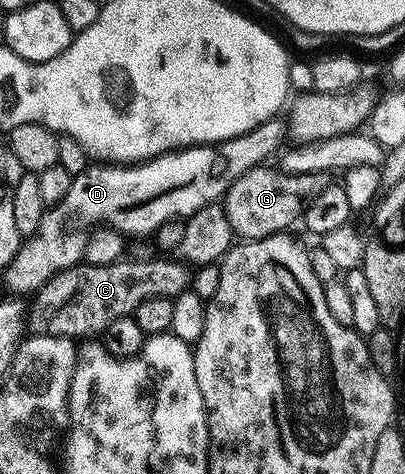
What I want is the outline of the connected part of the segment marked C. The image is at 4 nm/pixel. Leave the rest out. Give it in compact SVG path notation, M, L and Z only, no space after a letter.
M129 258L117 260L115 264L87 264L79 262L74 264L68 270L57 272L55 276L48 282L49 287L46 288L37 303L33 303L27 307L24 312L24 328L29 335L32 336L68 336L71 338L80 338L84 332L86 334L98 334L109 326L114 319L122 316L122 308L128 296L128 278L136 276L146 276L150 280L150 258L142 258L139 264L133 264Z

